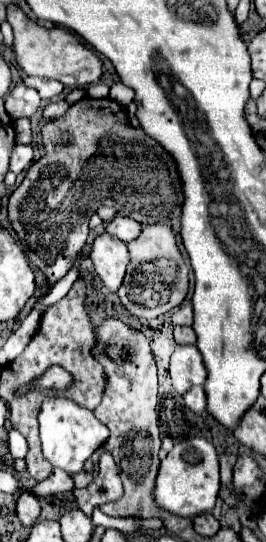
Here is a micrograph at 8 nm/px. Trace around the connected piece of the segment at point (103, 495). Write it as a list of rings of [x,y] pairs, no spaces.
[[[104,452],[100,456],[98,474],[94,476],[94,480],[82,490],[74,488],[72,494],[76,498],[78,508],[84,510],[88,516],[92,516],[92,510],[96,506],[106,504],[110,500],[118,500],[122,496],[122,482],[120,482],[118,468],[116,468],[116,462],[112,460],[110,452]]]

